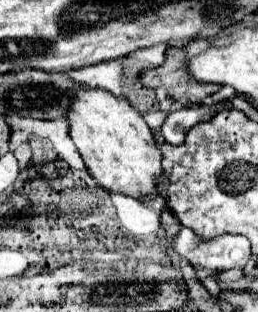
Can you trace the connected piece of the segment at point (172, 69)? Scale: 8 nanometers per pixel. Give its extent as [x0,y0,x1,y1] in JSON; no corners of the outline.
[156,49,220,105]

